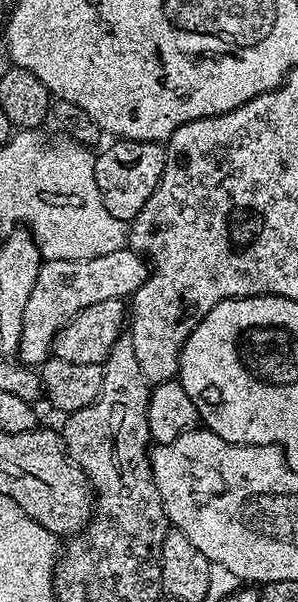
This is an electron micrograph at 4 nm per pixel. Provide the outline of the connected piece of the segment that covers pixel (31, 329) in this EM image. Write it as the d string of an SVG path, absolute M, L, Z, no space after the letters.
M129 247L100 255L100 259L43 260L32 295L28 295L28 307L24 307L24 331L20 331L17 352L21 364L41 366L51 356L56 335L75 315L92 307L92 303L104 303L104 299L129 298L145 283L147 276L147 258Z

